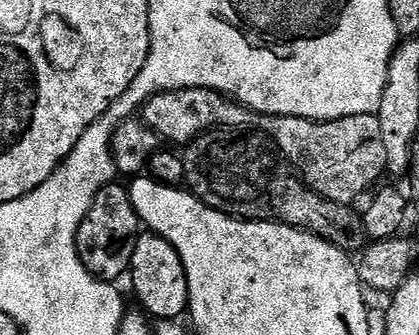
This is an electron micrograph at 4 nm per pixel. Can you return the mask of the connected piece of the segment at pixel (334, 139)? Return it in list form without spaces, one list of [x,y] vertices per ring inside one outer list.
[[[181,88],[171,92],[156,94],[140,110],[140,119],[146,127],[151,128],[163,141],[171,140],[174,144],[185,146],[203,132],[215,130],[257,130],[265,134],[278,149],[283,160],[290,165],[299,180],[316,194],[332,202],[353,205],[357,196],[362,196],[386,172],[386,155],[384,138],[380,135],[380,122],[373,112],[356,114],[339,120],[305,120],[295,116],[263,116],[244,108],[237,100],[212,92],[208,88]]]

